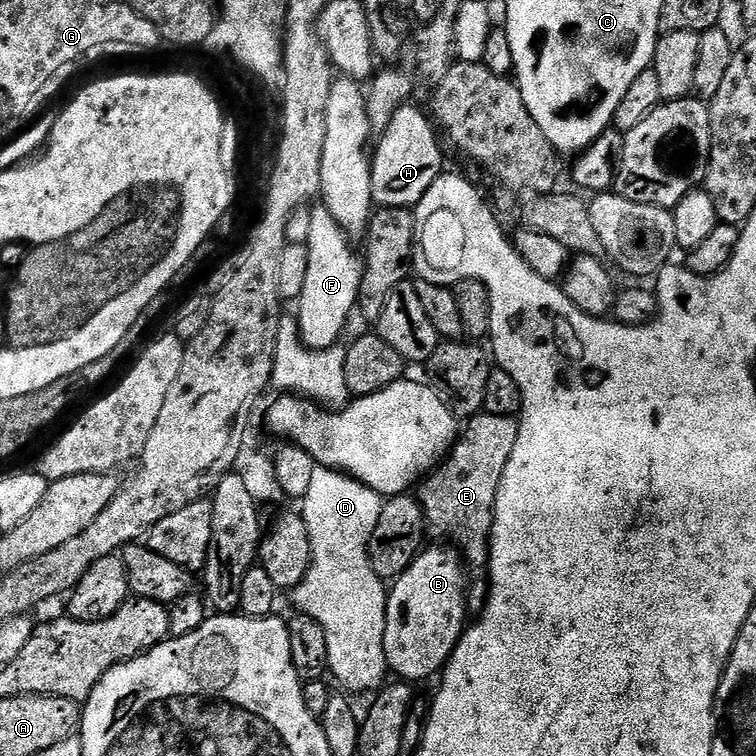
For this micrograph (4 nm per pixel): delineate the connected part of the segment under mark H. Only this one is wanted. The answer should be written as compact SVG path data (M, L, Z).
M408 102L394 113L390 124L384 132L379 133L377 140L380 141L376 144L376 153L373 151L370 156L372 203L380 208L411 209L423 198L426 190L434 186L434 182L446 168L444 156L440 153L440 144L436 141L437 133L429 117L424 117L413 104Z

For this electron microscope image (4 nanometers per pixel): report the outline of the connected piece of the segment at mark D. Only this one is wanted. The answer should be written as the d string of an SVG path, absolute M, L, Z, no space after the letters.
M316 466L310 481L310 488L302 499L304 506L303 531L306 533L306 547L310 553L308 570L299 584L291 593L292 600L297 604L303 615L318 622L325 632L327 671L349 693L368 692L379 689L385 683L384 672L389 671L384 653L384 635L386 634L386 606L388 593L385 581L374 574L372 563L368 560L368 543L374 534L374 526L378 526L380 511L384 500L377 492L353 480L342 472L331 468Z

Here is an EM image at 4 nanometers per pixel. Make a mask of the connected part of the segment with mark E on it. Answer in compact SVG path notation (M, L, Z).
M481 411L465 424L468 425L465 428L463 425L452 451L419 485L418 499L424 512L427 535L437 536L440 539L437 541L447 542L457 549L469 569L484 570L488 566L488 545L498 486L502 482L506 462L510 462L514 442L518 442L520 422L510 416L495 416Z

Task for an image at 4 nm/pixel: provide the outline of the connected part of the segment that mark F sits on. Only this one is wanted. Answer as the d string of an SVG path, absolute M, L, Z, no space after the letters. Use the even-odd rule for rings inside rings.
M317 206L308 216L310 234L308 253L310 266L306 270L306 286L298 301L300 313L294 316L300 326L300 339L308 348L331 348L344 332L348 315L354 312L360 299L360 279L364 273L361 257L352 253L350 237L330 214L328 208Z

